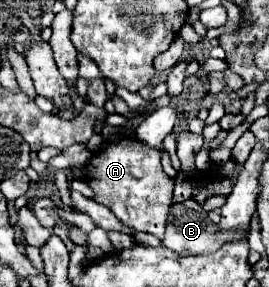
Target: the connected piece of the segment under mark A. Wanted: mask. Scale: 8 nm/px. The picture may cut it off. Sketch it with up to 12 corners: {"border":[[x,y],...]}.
{"border":[[118,136],[86,164],[94,200],[164,238],[174,182],[158,150]]}

